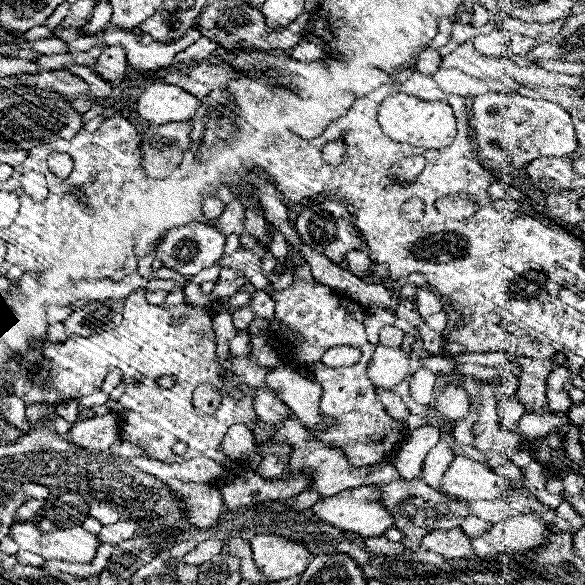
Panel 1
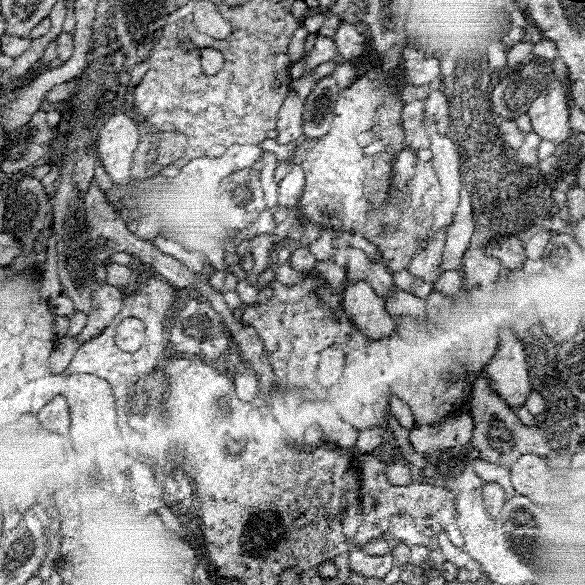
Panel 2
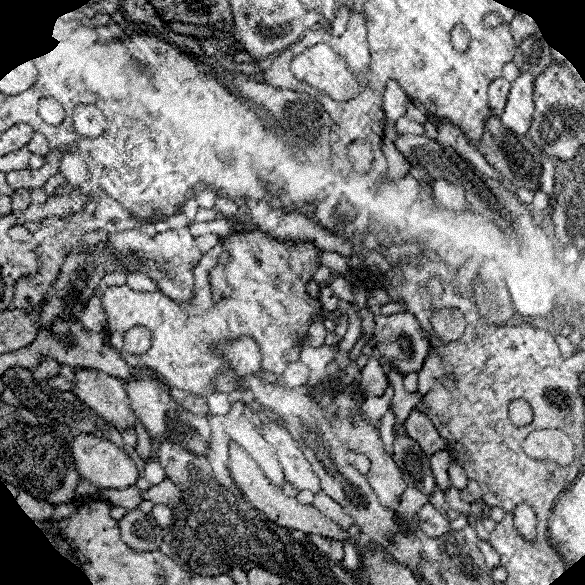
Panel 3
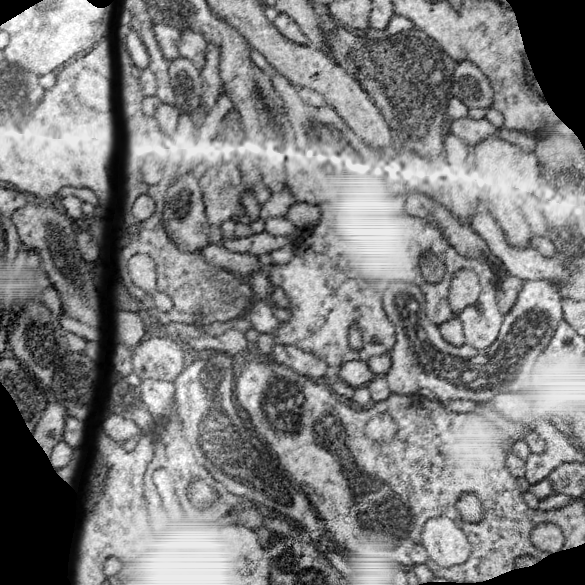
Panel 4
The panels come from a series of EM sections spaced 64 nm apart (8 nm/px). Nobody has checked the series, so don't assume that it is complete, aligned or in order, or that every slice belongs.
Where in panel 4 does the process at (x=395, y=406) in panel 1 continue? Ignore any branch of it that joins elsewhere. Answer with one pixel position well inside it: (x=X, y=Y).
(x=452, y=330)

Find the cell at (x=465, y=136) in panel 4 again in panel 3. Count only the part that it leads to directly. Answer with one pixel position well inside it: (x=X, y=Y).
(x=167, y=493)

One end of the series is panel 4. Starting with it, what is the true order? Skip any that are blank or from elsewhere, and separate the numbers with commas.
4, 3, 2, 1

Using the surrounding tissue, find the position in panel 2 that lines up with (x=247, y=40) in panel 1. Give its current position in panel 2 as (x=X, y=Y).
(x=43, y=220)

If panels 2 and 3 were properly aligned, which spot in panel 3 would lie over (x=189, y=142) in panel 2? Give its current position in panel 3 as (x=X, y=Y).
(x=478, y=340)

